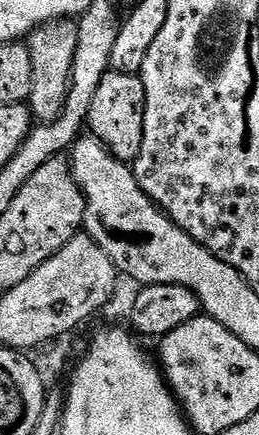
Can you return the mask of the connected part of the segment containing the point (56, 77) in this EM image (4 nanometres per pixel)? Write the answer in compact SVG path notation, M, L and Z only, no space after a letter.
M62 18L41 24L27 37L29 65L31 66L31 94L27 107L34 121L49 124L65 108L69 89L71 62L75 60L75 46L79 46L79 30L72 19Z

